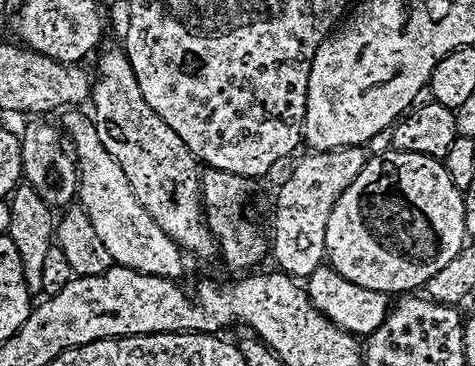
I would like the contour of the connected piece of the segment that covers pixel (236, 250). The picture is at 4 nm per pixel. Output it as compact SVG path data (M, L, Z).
M208 168L202 176L202 207L204 219L218 245L218 252L224 255L224 260L232 268L252 270L270 248L267 235L260 233L260 228L254 221L248 220L244 207L248 204L249 177L239 176L233 172L223 172L217 168Z

